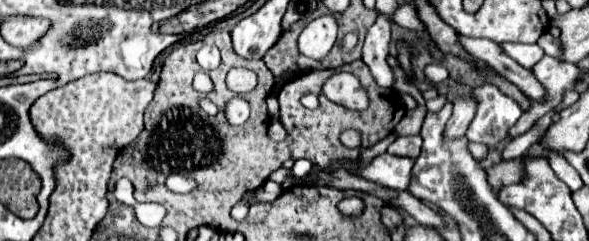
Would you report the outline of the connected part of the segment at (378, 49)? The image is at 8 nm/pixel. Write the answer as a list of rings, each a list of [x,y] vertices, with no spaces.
[[[383,16],[377,18],[377,22],[369,28],[363,44],[363,62],[369,66],[373,78],[379,86],[391,88],[395,78],[391,68],[387,66],[387,48],[391,39],[391,25]]]

